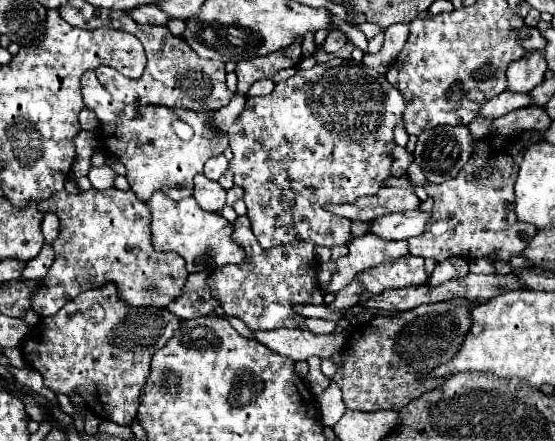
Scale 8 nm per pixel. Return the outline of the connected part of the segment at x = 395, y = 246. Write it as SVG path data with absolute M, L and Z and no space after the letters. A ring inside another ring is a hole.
M371 233L351 241L351 253L337 259L337 269L331 281L325 285L327 293L337 293L349 285L357 273L371 269L383 261L393 261L409 253L407 241L385 241Z

